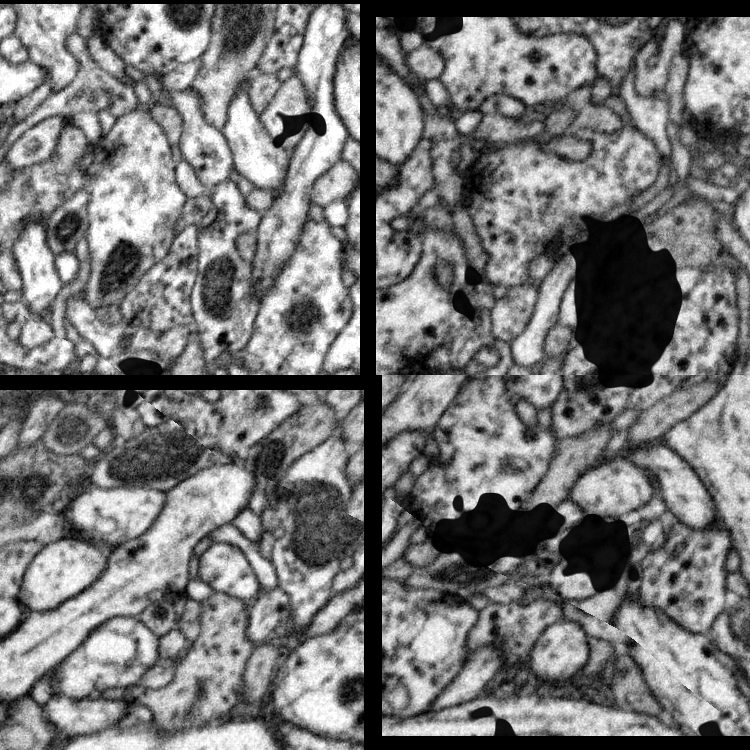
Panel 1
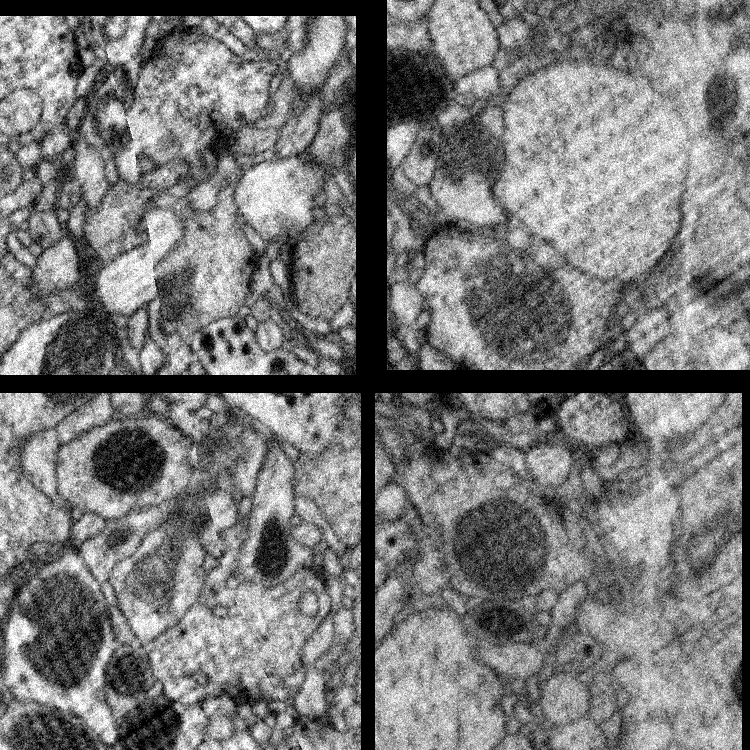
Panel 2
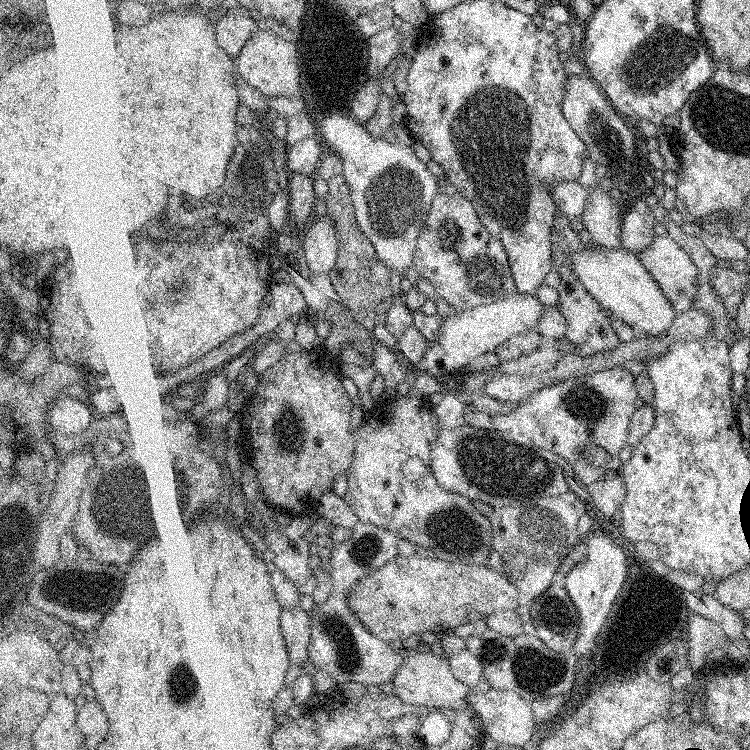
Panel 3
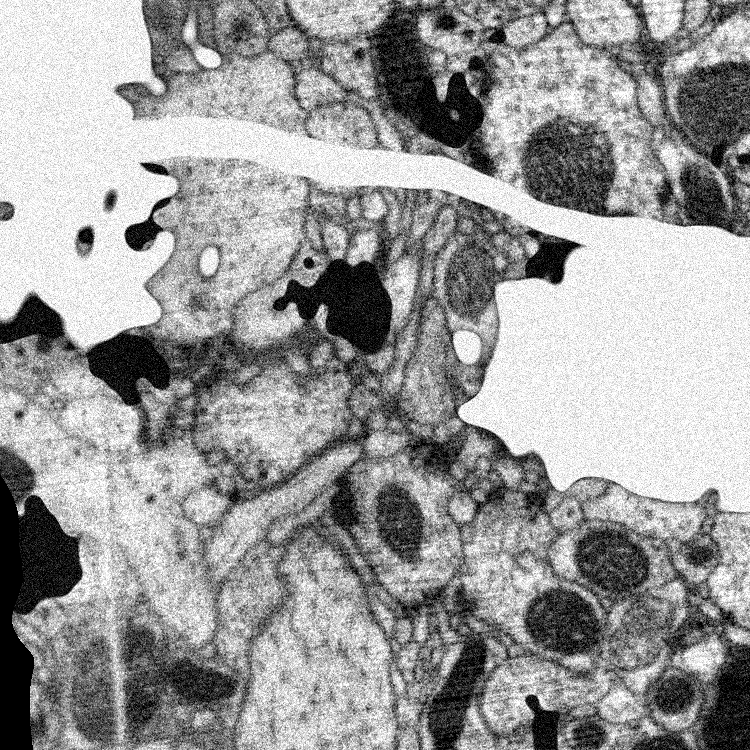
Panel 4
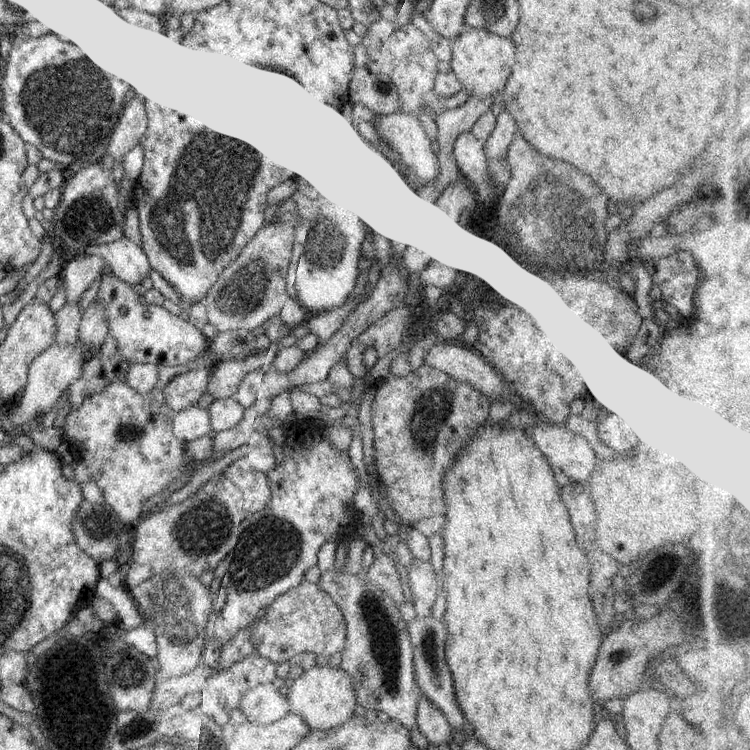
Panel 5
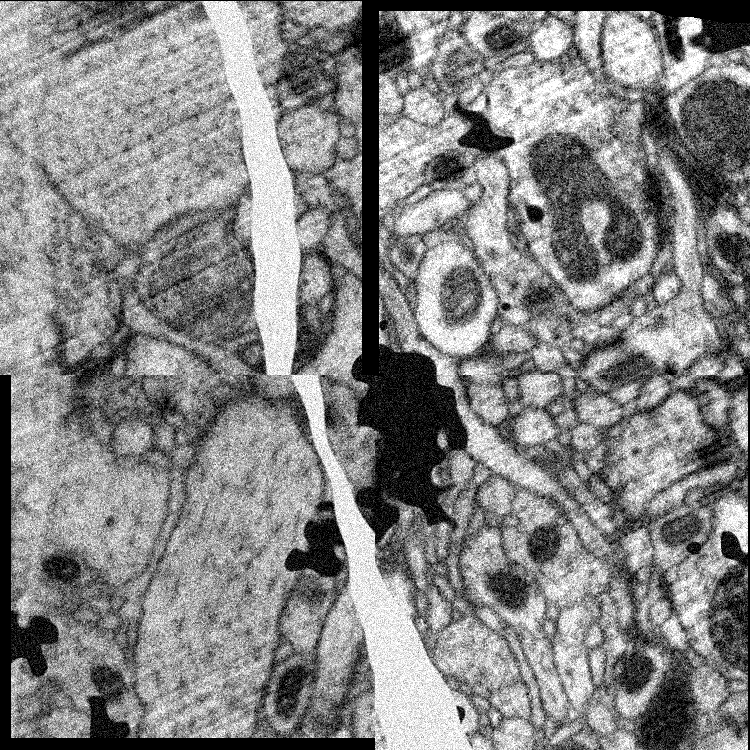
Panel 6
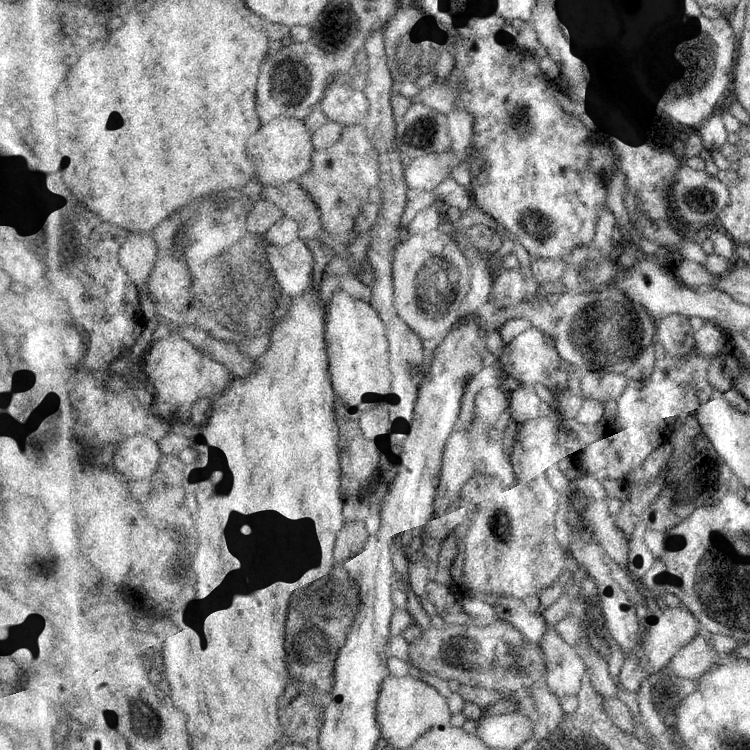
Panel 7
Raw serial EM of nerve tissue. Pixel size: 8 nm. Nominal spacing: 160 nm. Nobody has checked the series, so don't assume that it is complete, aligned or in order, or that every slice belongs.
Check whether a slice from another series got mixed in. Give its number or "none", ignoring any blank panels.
1

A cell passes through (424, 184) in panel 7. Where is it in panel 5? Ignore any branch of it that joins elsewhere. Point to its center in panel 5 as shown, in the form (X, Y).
(404, 133)

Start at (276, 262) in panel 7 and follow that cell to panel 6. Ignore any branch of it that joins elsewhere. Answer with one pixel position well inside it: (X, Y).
(314, 276)

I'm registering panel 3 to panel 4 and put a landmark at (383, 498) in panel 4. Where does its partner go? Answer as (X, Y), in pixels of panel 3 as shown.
(277, 401)

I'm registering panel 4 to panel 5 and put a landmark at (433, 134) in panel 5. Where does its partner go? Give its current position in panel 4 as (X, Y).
(391, 246)

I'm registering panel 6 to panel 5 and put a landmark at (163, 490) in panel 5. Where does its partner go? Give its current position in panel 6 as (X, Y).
(601, 501)

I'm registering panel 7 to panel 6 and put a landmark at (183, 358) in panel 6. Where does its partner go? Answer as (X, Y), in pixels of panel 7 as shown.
(212, 356)

